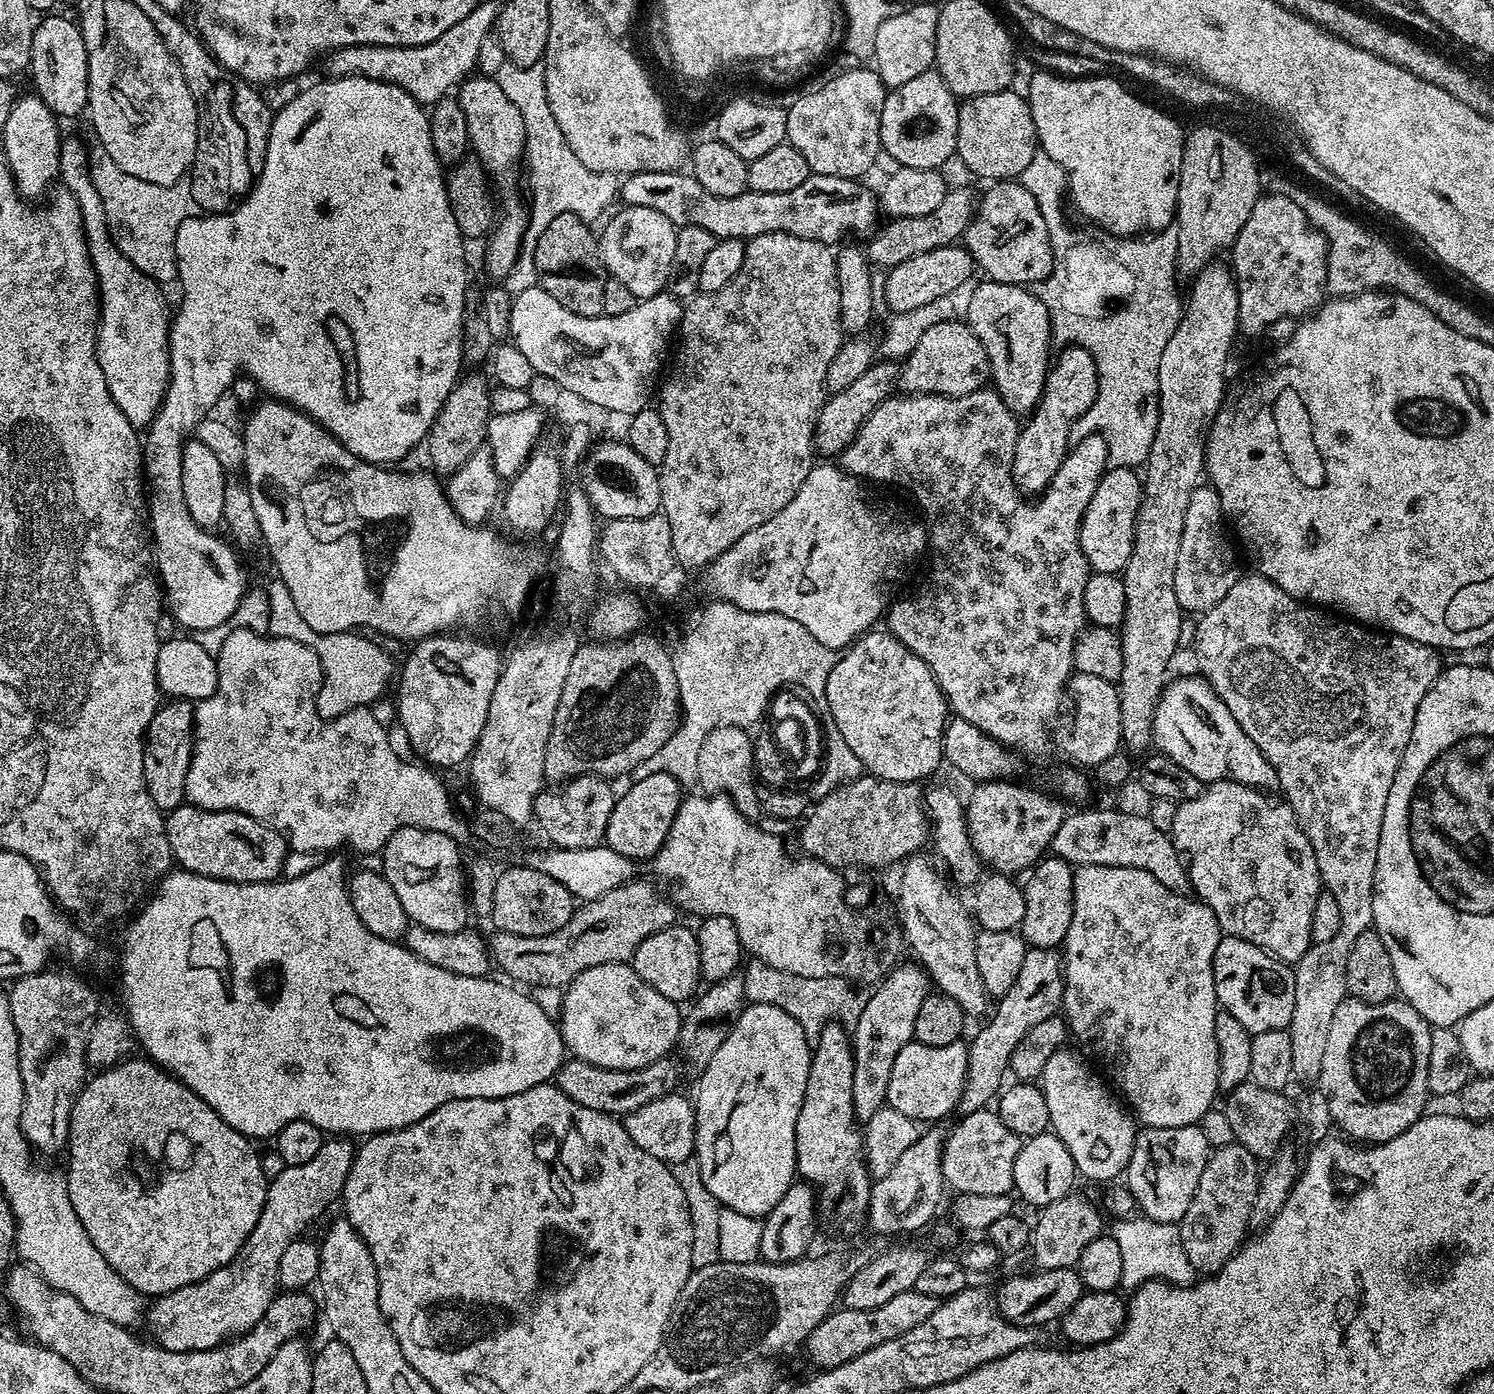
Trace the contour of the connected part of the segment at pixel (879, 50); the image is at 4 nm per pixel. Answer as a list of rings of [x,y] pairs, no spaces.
[[[932,4],[905,6],[900,14],[886,18],[874,37],[874,70],[882,78],[885,89],[911,82],[918,74],[929,71],[936,63],[936,31],[938,30],[939,7]]]

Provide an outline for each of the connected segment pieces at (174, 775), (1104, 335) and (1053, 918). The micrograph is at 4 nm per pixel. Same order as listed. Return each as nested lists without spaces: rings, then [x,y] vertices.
[[[169,699],[157,707],[150,726],[144,731],[144,777],[146,790],[161,813],[167,814],[185,803],[186,774],[192,757],[193,705],[186,700]]]
[[[1056,200],[1056,228],[1052,228],[1050,242],[1052,243],[1052,275],[1046,281],[1046,287],[1049,288],[1047,299],[1050,301],[1050,311],[1052,313],[1052,334],[1061,345],[1079,346],[1087,348],[1088,353],[1094,358],[1096,369],[1098,370],[1098,394],[1094,398],[1094,406],[1083,418],[1078,421],[1078,428],[1084,434],[1099,434],[1104,437],[1108,443],[1108,463],[1113,468],[1131,468],[1139,469],[1145,463],[1150,454],[1150,446],[1154,442],[1156,433],[1156,423],[1158,422],[1158,362],[1162,362],[1162,350],[1166,350],[1166,342],[1170,334],[1180,321],[1182,311],[1182,296],[1176,293],[1176,280],[1178,273],[1176,271],[1176,233],[1172,230],[1162,232],[1153,232],[1151,234],[1141,234],[1139,236],[1116,236],[1112,232],[1106,232],[1099,227],[1092,226],[1088,228],[1077,228],[1070,225],[1067,228],[1060,228],[1060,211],[1066,208],[1066,200]]]
[[[1045,855],[1027,873],[1028,884],[1023,885],[1026,914],[1022,917],[1019,933],[1024,943],[1034,948],[1059,949],[1070,930],[1074,910],[1074,868],[1061,856]]]

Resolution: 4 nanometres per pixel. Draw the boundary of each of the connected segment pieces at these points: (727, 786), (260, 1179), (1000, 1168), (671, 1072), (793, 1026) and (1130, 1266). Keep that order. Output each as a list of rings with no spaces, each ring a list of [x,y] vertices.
[[[722,724],[711,728],[700,744],[696,753],[696,778],[701,788],[708,794],[723,794],[731,798],[734,806],[747,820],[756,820],[761,815],[757,781],[754,779],[752,762],[753,737],[743,728],[735,728],[733,724]]]
[[[129,1058],[115,1064],[113,1068],[105,1068],[97,1071],[85,1083],[84,1088],[78,1094],[78,1098],[72,1107],[70,1114],[70,1126],[68,1127],[68,1142],[66,1145],[66,1157],[68,1156],[68,1172],[66,1179],[68,1182],[68,1193],[70,1202],[74,1206],[74,1214],[82,1222],[86,1234],[90,1234],[90,1242],[98,1246],[98,1254],[110,1262],[114,1271],[124,1279],[136,1292],[148,1298],[165,1296],[168,1292],[178,1290],[182,1286],[190,1286],[226,1266],[238,1254],[238,1250],[246,1242],[250,1230],[258,1222],[262,1214],[262,1206],[268,1197],[269,1181],[264,1177],[264,1171],[260,1165],[261,1153],[256,1152],[256,1148],[251,1139],[243,1136],[238,1130],[231,1128],[190,1086],[186,1086],[181,1080],[171,1076],[157,1064],[153,1064],[147,1058]]]
[[[995,1110],[975,1112],[960,1116],[952,1132],[947,1133],[942,1154],[942,1174],[945,1185],[953,1188],[953,1193],[1002,1194],[1008,1196],[1013,1191],[1014,1158],[1018,1158],[1021,1137],[1006,1130],[1006,1122]]]
[[[575,1058],[565,1059],[554,1077],[554,1083],[570,1102],[578,1102],[588,1110],[606,1112],[609,1116],[623,1118],[629,1112],[638,1110],[638,1106],[646,1106],[646,1102],[661,1100],[669,1095],[672,1088],[680,1080],[680,1072],[672,1058],[658,1062],[650,1062],[650,1066],[642,1066],[638,1070],[606,1070],[602,1066],[594,1066],[590,1062],[582,1062]]]
[[[749,1003],[738,1018],[738,1022],[734,1022],[730,1034],[726,1034],[726,1042],[722,1042],[722,1046],[718,1046],[718,1050],[714,1053],[714,1058],[710,1058],[706,1070],[699,1073],[697,1080],[700,1081],[696,1084],[696,1096],[694,1095],[694,1107],[696,1109],[694,1163],[700,1170],[700,1177],[706,1190],[710,1190],[710,1194],[714,1194],[714,1198],[721,1206],[730,1210],[738,1210],[738,1214],[763,1218],[767,1216],[770,1210],[774,1210],[774,1206],[778,1206],[782,1194],[786,1194],[788,1187],[797,1179],[796,1127],[798,1126],[798,1110],[802,1110],[802,1098],[806,1094],[806,1078],[810,1074],[811,1061],[810,1038],[803,1032],[802,1026],[791,1014],[776,1005]]]
[[[1131,1216],[1119,1219],[1112,1229],[1112,1235],[1121,1251],[1121,1287],[1128,1292],[1135,1291],[1150,1280],[1162,1279],[1165,1283],[1183,1286],[1193,1283],[1196,1273],[1186,1256],[1179,1225],[1158,1223],[1145,1216]]]

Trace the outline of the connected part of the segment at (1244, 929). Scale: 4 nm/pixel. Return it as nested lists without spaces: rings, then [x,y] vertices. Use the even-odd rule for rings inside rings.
[[[1213,780],[1194,798],[1177,803],[1170,835],[1186,857],[1191,891],[1214,910],[1221,933],[1242,938],[1292,966],[1314,942],[1310,922],[1322,885],[1314,850],[1296,823],[1292,807],[1268,796],[1267,791],[1233,780]]]

